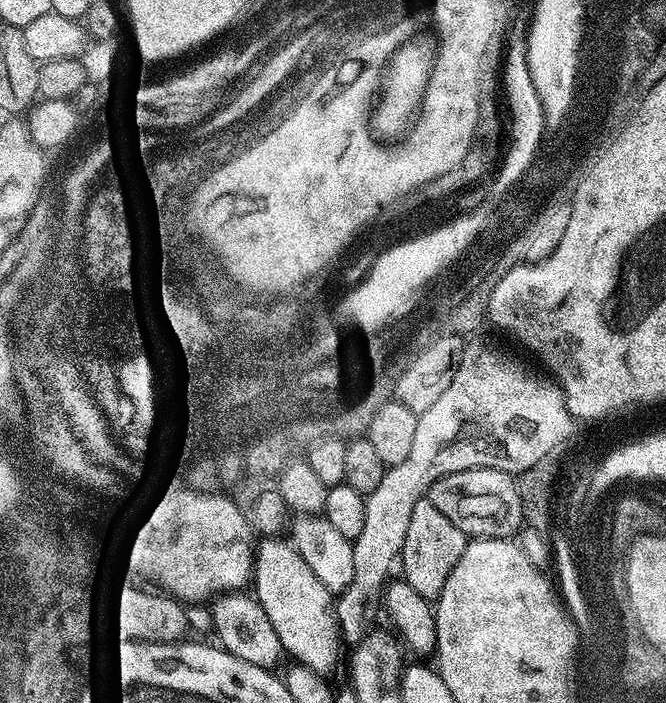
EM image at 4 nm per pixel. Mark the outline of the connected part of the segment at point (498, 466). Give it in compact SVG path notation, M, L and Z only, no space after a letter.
M469 342L465 346L465 352L462 354L462 362L458 362L458 370L454 370L454 382L450 382L450 386L446 390L446 394L441 394L438 397L438 402L434 402L434 406L430 406L430 410L419 413L416 421L418 422L417 429L414 430L414 443L410 450L409 456L406 457L406 462L401 464L391 465L385 471L382 482L378 482L378 486L373 492L367 493L364 505L366 506L366 522L362 526L362 534L358 534L358 538L352 541L352 549L354 550L354 582L344 592L339 593L338 599L335 601L336 618L340 622L340 631L343 639L352 643L352 646L359 645L365 639L366 633L369 631L368 619L372 616L372 611L375 608L379 609L382 604L382 589L389 583L390 575L388 571L400 559L400 551L406 542L406 530L410 530L410 514L414 510L414 506L419 500L425 499L428 494L428 488L438 478L442 478L446 474L454 474L458 470L470 470L471 468L493 468L494 470L502 470L513 474L520 474L520 460L522 456L528 456L528 448L536 448L536 452L540 450L542 454L546 454L549 448L560 439L563 431L567 429L566 421L569 415L568 407L564 404L564 393L551 379L539 380L536 376L531 376L522 365L516 360L511 360L508 356L502 356L495 352L492 348L487 348L481 342Z

